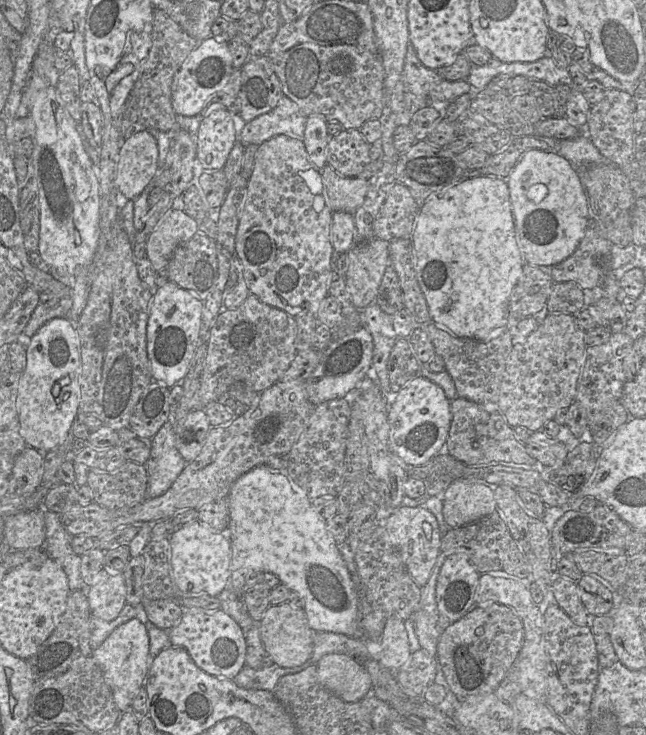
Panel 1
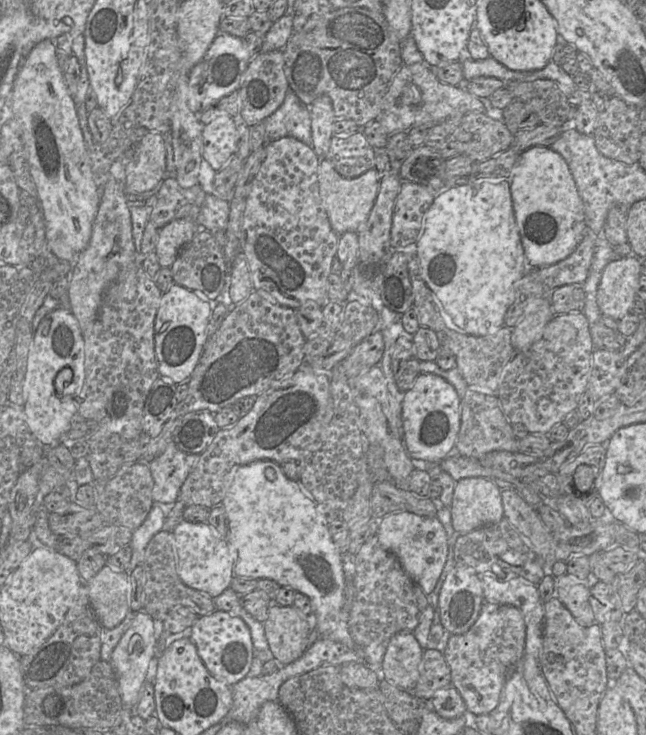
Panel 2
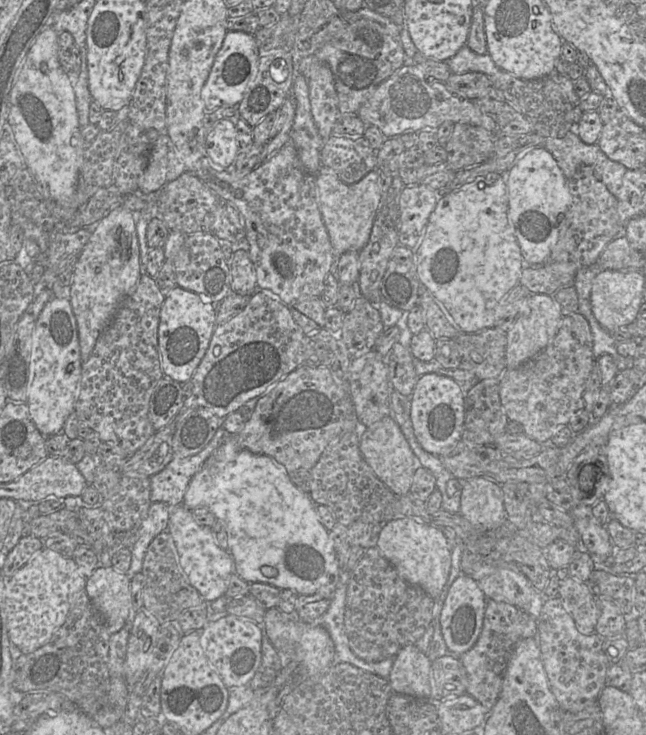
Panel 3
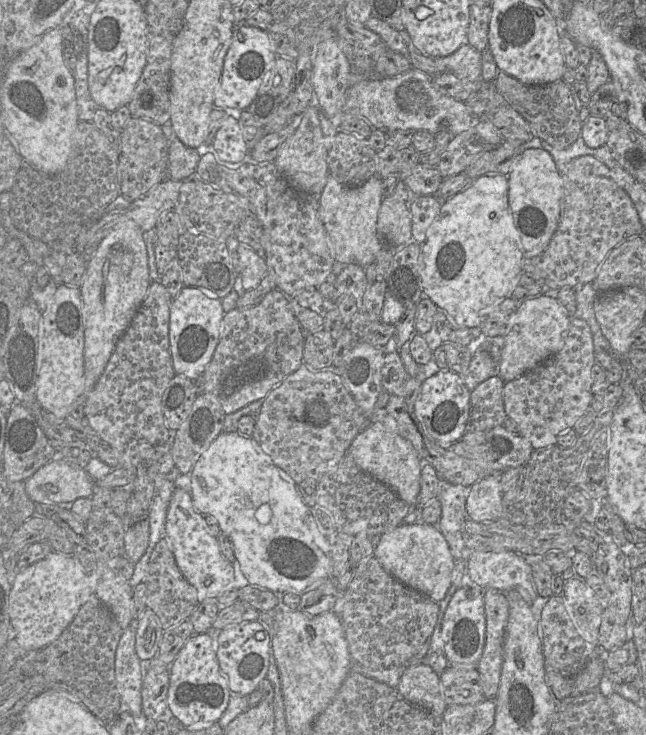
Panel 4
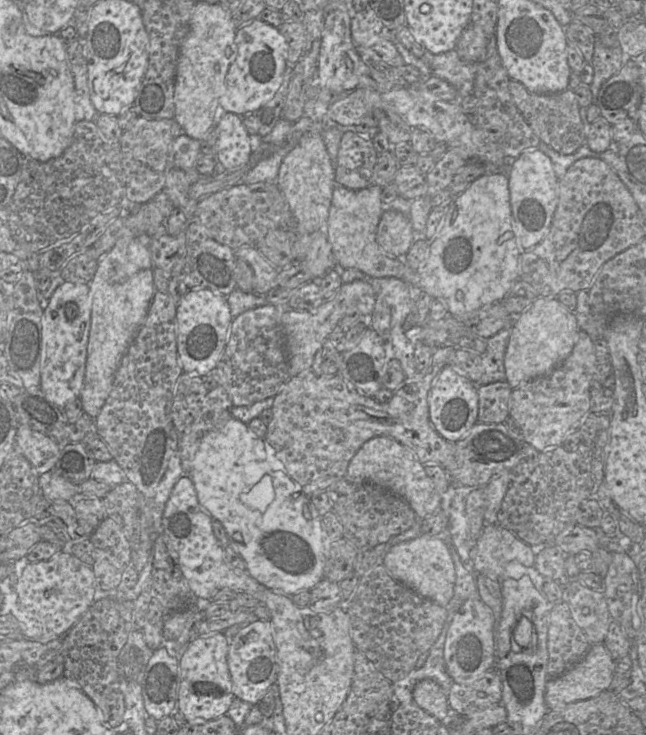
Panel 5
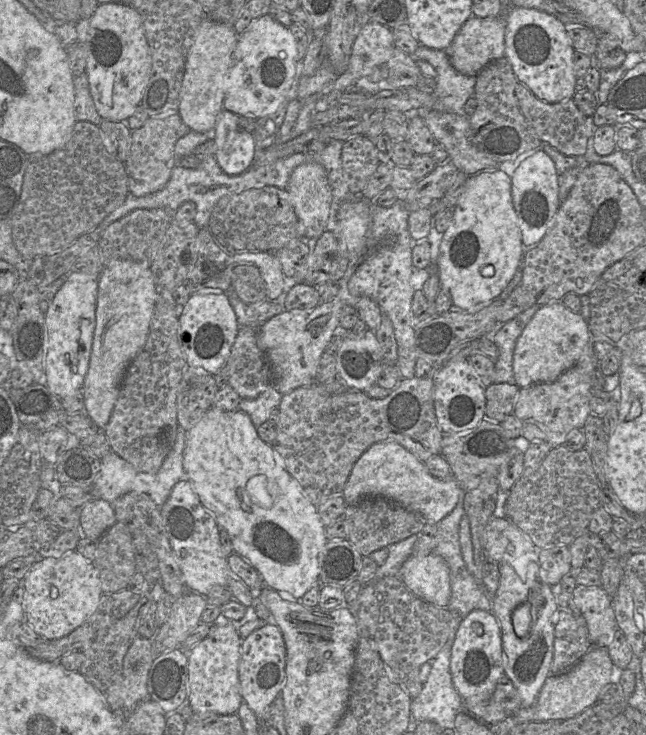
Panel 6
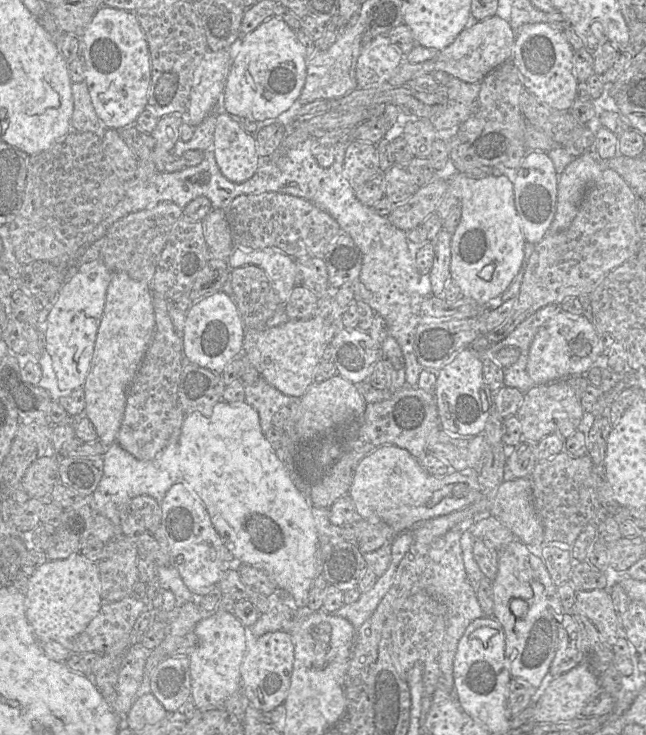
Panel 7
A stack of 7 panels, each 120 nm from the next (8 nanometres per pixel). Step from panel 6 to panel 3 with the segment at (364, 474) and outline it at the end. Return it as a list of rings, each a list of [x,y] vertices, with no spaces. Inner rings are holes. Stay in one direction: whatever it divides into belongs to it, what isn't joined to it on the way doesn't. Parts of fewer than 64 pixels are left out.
[[[386,416],[369,427],[365,427],[360,437],[360,452],[374,474],[396,496],[410,493],[413,475],[416,471],[416,456],[403,435],[399,425],[391,416]]]

